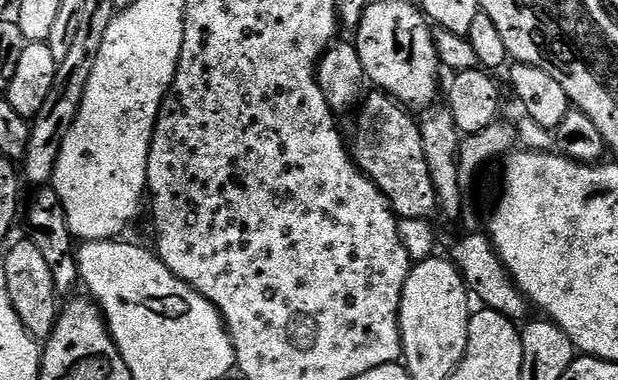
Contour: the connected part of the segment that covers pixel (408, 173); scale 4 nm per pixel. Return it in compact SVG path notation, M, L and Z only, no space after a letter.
M380 90L370 93L360 105L353 144L351 140L351 159L385 196L389 207L401 220L429 220L432 212L438 211L439 201L423 150L421 124L395 97Z

